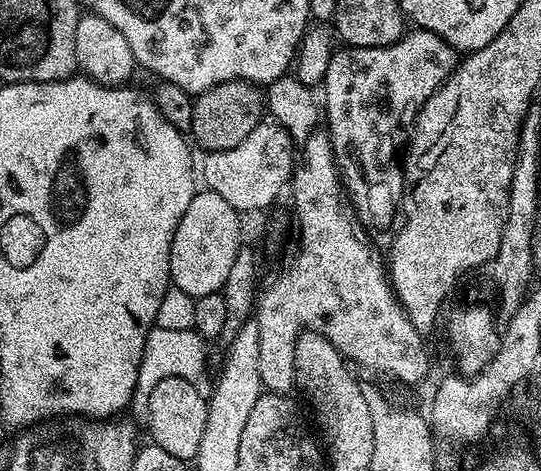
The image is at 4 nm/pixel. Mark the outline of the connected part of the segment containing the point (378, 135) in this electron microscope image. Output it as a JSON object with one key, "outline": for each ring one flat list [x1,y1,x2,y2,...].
{"outline":[[407,30,404,31,403,37,397,42,393,42,389,46,381,46,380,48,352,48,350,46,343,46,332,51,331,61,328,64,328,69,325,70,323,80,321,83,321,90,323,90,323,98,321,96,321,112,325,117,326,131,331,137,331,149,335,155,335,165,339,168,339,179,343,182,343,187,348,193,355,192,355,200,353,196,353,212,357,217,358,223,362,225,368,233,379,232,383,228,383,224,394,225,397,220,397,200,390,196,390,192,395,194,403,191,403,170,401,167,401,153,404,151,405,145,409,140,409,133,412,131,415,123,416,115,423,104,440,88,445,81,451,77,451,72,454,70,457,63,457,53,455,49,450,48,445,41,437,34,432,32,424,32,422,30]]}

